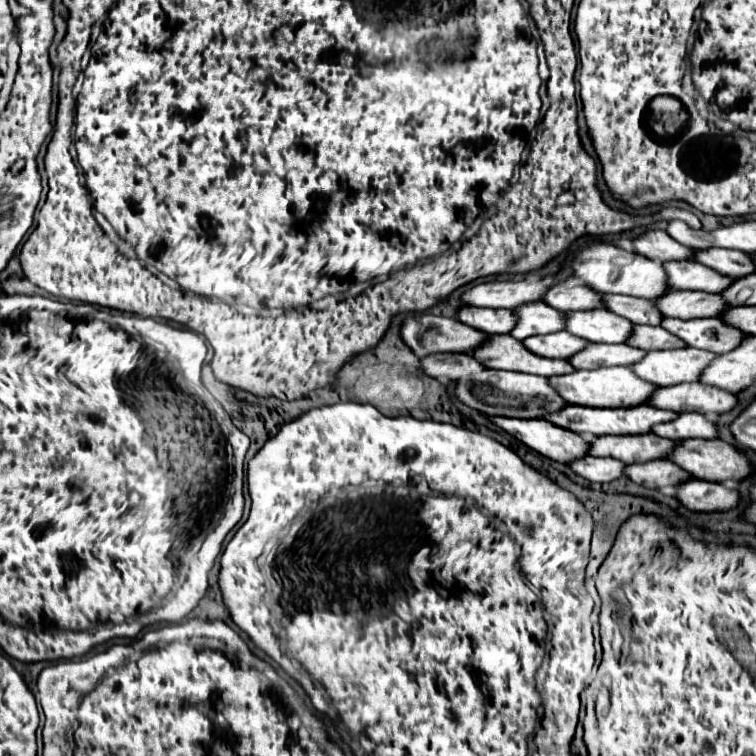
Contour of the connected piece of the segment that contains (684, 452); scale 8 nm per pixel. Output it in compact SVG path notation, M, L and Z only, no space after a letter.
M686 439L680 441L680 445L674 449L674 453L668 457L672 463L694 475L696 479L704 481L742 481L752 475L752 465L746 453L742 453L738 447L722 441L722 439Z

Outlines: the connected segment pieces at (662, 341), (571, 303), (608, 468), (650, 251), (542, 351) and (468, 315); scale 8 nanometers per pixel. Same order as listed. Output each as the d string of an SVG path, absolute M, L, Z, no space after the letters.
M634 325L628 345L644 349L644 351L688 347L686 343L682 343L682 339L678 339L676 335L670 335L670 331L666 331L664 327L650 327L650 325Z
M558 283L554 285L548 295L546 303L560 309L560 311L592 311L592 309L606 309L602 301L602 293L574 283Z
M588 455L580 461L570 463L570 467L574 469L574 473L582 475L584 479L590 479L594 483L610 483L610 481L622 477L622 467L626 467L626 463L622 463L620 459Z
M648 231L634 241L640 255L658 261L694 261L694 249L670 239L664 231Z
M568 331L552 333L552 335L536 335L524 339L524 345L542 357L550 359L570 359L570 355L582 351L582 347L588 347L590 341L578 339L576 335L570 335Z
M462 307L456 315L458 321L468 323L480 331L492 335L506 335L514 327L514 309L490 309L490 307Z

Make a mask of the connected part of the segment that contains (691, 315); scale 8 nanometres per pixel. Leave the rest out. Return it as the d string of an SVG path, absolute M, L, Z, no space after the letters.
M670 291L654 301L664 317L676 319L706 319L720 317L728 303L720 295L702 291Z

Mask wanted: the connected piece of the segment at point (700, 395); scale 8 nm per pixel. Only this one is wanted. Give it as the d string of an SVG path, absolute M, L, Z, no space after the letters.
M680 383L672 387L660 387L648 405L676 413L694 411L712 417L732 411L738 405L738 395L718 387L702 387L702 383Z

